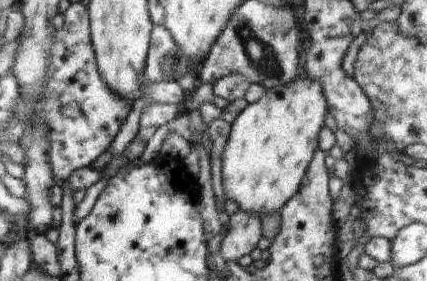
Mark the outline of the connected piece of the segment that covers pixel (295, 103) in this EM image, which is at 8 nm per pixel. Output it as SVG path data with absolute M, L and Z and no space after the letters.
M295 77L293 82L283 87L271 88L265 95L250 103L237 115L231 124L230 134L221 155L223 193L241 211L253 215L269 215L278 211L299 191L301 181L318 148L318 135L324 126L324 118L329 113L327 99L323 95L321 83L309 77Z

